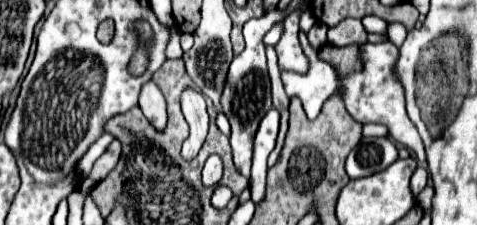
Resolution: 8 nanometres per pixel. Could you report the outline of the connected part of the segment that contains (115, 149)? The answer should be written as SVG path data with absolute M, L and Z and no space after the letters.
M115 139L112 142L112 147L94 163L94 167L92 167L92 171L88 173L88 179L92 179L94 183L98 183L98 181L102 181L114 167L116 167L116 163L118 163L118 159L120 159L120 155L122 155L122 145L121 143Z

